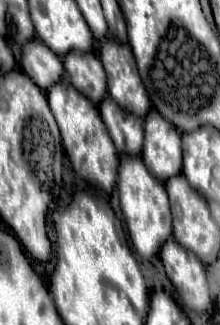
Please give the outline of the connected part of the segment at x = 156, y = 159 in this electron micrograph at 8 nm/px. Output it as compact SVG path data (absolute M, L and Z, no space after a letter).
M156 110L144 120L144 150L142 160L146 160L146 168L158 176L158 180L166 182L170 176L180 174L182 168L182 140L180 132L164 120Z

